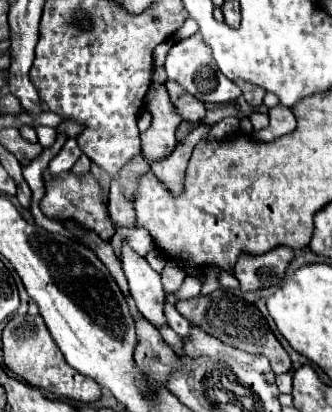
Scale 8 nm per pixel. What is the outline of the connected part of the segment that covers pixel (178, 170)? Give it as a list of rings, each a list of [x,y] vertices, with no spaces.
[[[200,123],[190,135],[184,137],[184,141],[180,141],[174,151],[166,157],[160,159],[158,163],[152,163],[152,171],[158,175],[158,179],[174,193],[178,195],[178,191],[182,191],[182,181],[184,181],[184,171],[186,165],[190,161],[192,149],[198,145],[198,141],[202,141],[202,135],[206,135],[206,131],[210,131],[210,125]]]

